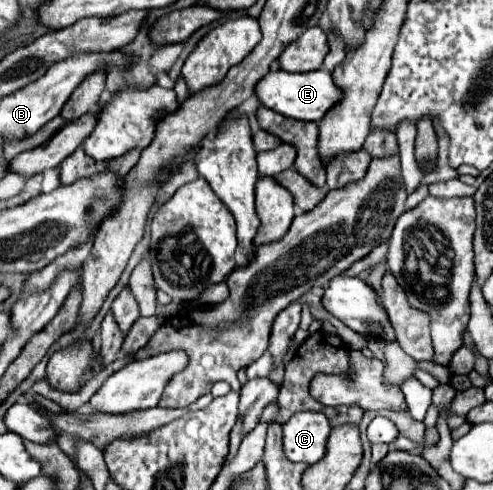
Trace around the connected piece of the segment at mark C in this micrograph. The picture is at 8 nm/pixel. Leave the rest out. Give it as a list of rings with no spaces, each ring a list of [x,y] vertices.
[[[317,411],[295,413],[283,425],[283,451],[291,461],[317,463],[327,451],[329,419]]]

